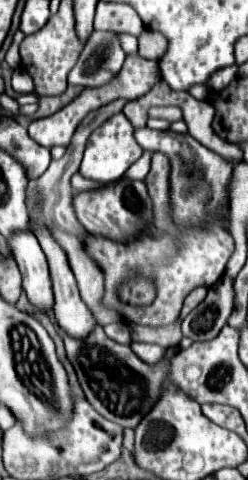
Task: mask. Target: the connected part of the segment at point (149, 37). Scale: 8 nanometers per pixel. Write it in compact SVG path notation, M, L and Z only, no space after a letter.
M152 30L152 32L142 32L138 36L138 46L140 46L140 56L150 58L150 60L160 60L166 52L166 38L162 32Z

